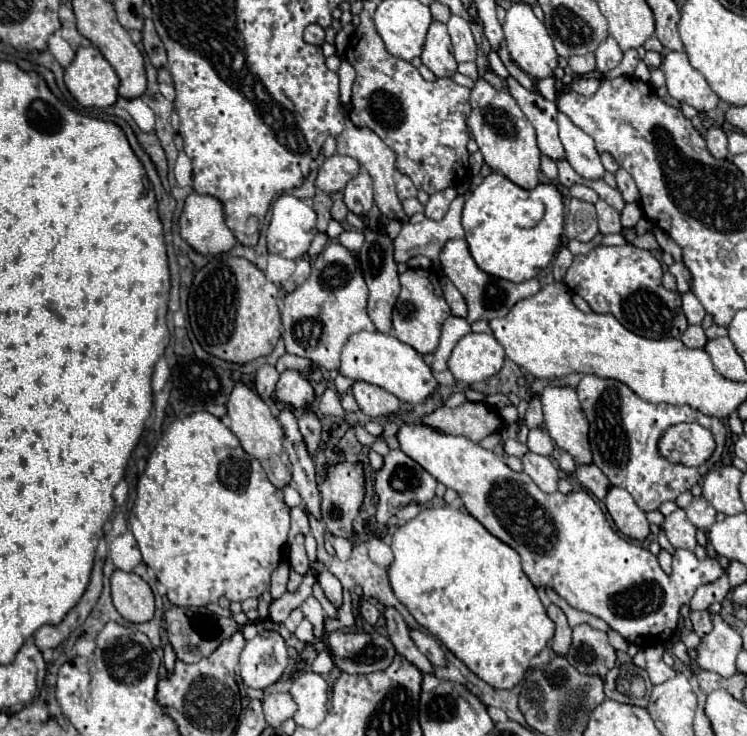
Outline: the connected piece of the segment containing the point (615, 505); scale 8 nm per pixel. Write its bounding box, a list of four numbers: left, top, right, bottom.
[605,488,649,540]

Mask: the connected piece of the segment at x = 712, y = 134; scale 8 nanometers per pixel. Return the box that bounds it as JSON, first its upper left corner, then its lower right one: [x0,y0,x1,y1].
[705,126,729,160]

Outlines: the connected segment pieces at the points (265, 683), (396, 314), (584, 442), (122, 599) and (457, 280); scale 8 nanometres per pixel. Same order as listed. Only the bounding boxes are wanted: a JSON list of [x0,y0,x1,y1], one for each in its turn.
[[239,630,287,690],[393,268,451,354],[541,386,593,464],[111,570,155,622],[441,240,541,324]]

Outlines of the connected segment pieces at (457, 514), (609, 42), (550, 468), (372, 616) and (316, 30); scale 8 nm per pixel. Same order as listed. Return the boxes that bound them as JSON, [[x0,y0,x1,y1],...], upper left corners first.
[[389,505,555,688],[595,36,623,72],[521,452,559,492],[359,600,379,626],[305,24,325,46]]

